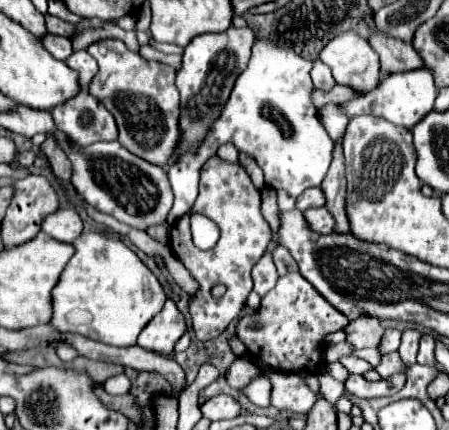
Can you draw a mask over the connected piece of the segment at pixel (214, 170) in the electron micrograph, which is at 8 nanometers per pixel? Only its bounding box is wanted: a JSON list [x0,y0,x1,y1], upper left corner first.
[170,157,272,341]

